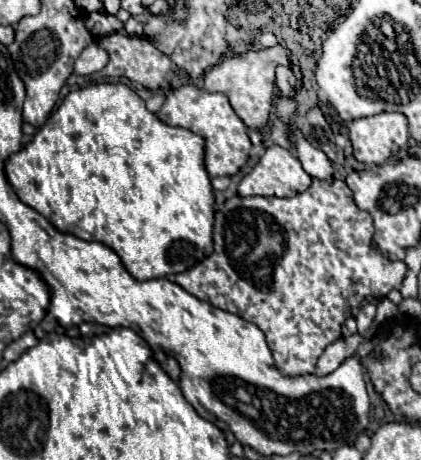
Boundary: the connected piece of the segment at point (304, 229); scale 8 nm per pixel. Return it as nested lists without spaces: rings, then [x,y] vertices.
[[[313,180],[309,190],[293,198],[235,196],[215,214],[213,254],[195,268],[177,274],[175,282],[187,292],[193,292],[199,300],[207,298],[213,306],[237,312],[245,316],[245,320],[257,324],[273,352],[275,368],[283,376],[305,376],[315,372],[315,364],[323,350],[341,338],[341,326],[347,316],[355,314],[353,308],[361,308],[363,300],[377,302],[385,298],[391,288],[401,286],[405,264],[389,262],[379,250],[373,250],[369,246],[373,234],[373,218],[353,204],[353,196],[343,180],[335,180],[333,184]]]

